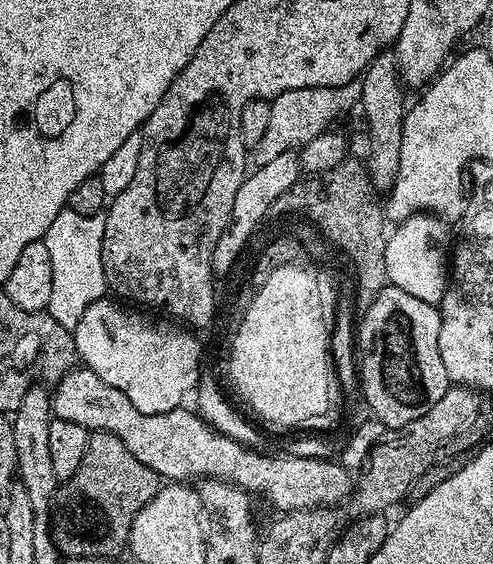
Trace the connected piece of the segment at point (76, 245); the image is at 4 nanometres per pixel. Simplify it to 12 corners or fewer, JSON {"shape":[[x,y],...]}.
{"shape":[[65,209],[42,238],[46,313],[74,331],[109,290],[105,217]]}

